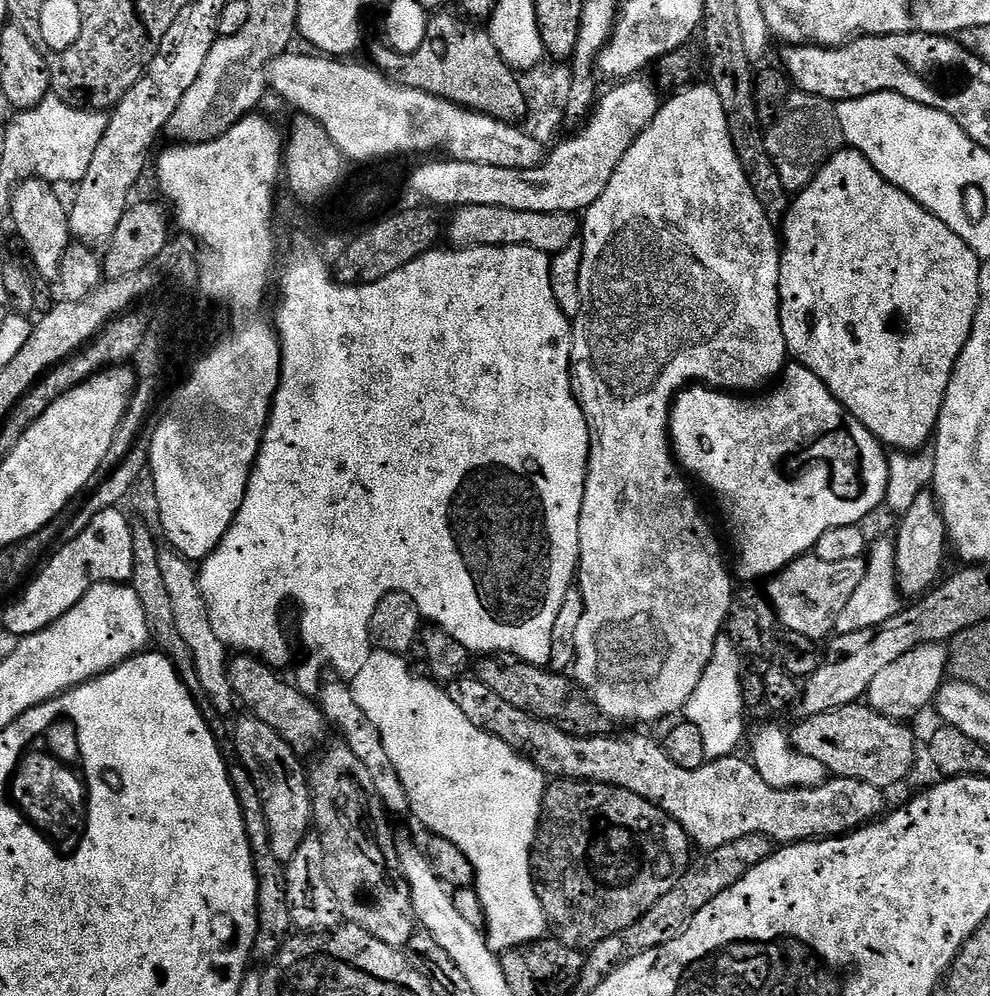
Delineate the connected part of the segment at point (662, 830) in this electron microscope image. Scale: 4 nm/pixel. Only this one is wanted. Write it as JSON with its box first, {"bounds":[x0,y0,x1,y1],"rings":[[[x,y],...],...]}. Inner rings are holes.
{"bounds":[532,778,694,950],"rings":[[[563,778],[553,779],[544,789],[540,824],[536,828],[536,841],[532,844],[532,879],[536,881],[536,896],[542,902],[544,916],[548,919],[551,931],[556,931],[553,932],[555,939],[565,944],[567,948],[587,950],[600,940],[626,930],[626,926],[634,926],[634,922],[638,922],[638,918],[646,915],[650,906],[658,902],[658,898],[670,894],[670,890],[674,890],[674,886],[680,884],[681,878],[688,873],[693,859],[694,845],[689,840],[686,830],[682,830],[682,826],[678,826],[674,818],[667,816],[663,808],[654,806],[646,798],[630,790],[622,790],[618,786],[609,784],[593,784],[590,780],[565,780]]]}

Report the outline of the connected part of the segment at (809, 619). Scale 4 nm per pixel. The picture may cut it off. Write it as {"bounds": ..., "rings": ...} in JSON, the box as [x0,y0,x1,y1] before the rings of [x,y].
{"bounds":[766,554,868,642],"rings":[[[805,554],[790,561],[781,572],[777,572],[767,581],[766,595],[769,602],[772,603],[772,609],[776,611],[777,621],[783,627],[785,624],[792,631],[793,637],[801,636],[824,642],[836,632],[838,618],[842,614],[842,610],[846,610],[846,602],[850,602],[850,598],[854,598],[854,590],[858,590],[858,586],[862,586],[862,578],[866,578],[867,569],[868,561],[864,556],[850,558],[846,562],[822,562],[822,558],[818,558],[815,554]]]}

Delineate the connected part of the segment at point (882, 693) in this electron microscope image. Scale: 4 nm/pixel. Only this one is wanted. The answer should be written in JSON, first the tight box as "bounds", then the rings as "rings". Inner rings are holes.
{"bounds":[866,644,947,722],"rings":[[[923,644],[910,650],[910,654],[902,654],[902,658],[898,658],[898,662],[891,666],[886,666],[886,670],[881,670],[874,677],[874,682],[870,682],[866,700],[870,707],[886,718],[908,722],[911,721],[911,716],[918,715],[927,704],[929,707],[935,701],[947,676],[947,647],[944,644]]]}

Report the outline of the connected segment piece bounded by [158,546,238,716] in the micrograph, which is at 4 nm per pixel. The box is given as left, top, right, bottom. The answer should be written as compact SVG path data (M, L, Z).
M168 546L158 558L158 566L162 566L162 578L166 582L166 591L170 594L170 607L174 609L174 623L186 638L186 646L190 646L190 654L194 658L194 670L198 674L198 682L202 682L202 690L210 697L210 708L214 713L221 712L228 716L232 707L237 707L236 691L230 686L228 661L230 652L214 634L214 625L210 623L210 610L204 601L204 591L200 585L200 573L193 561L181 556L175 548Z

